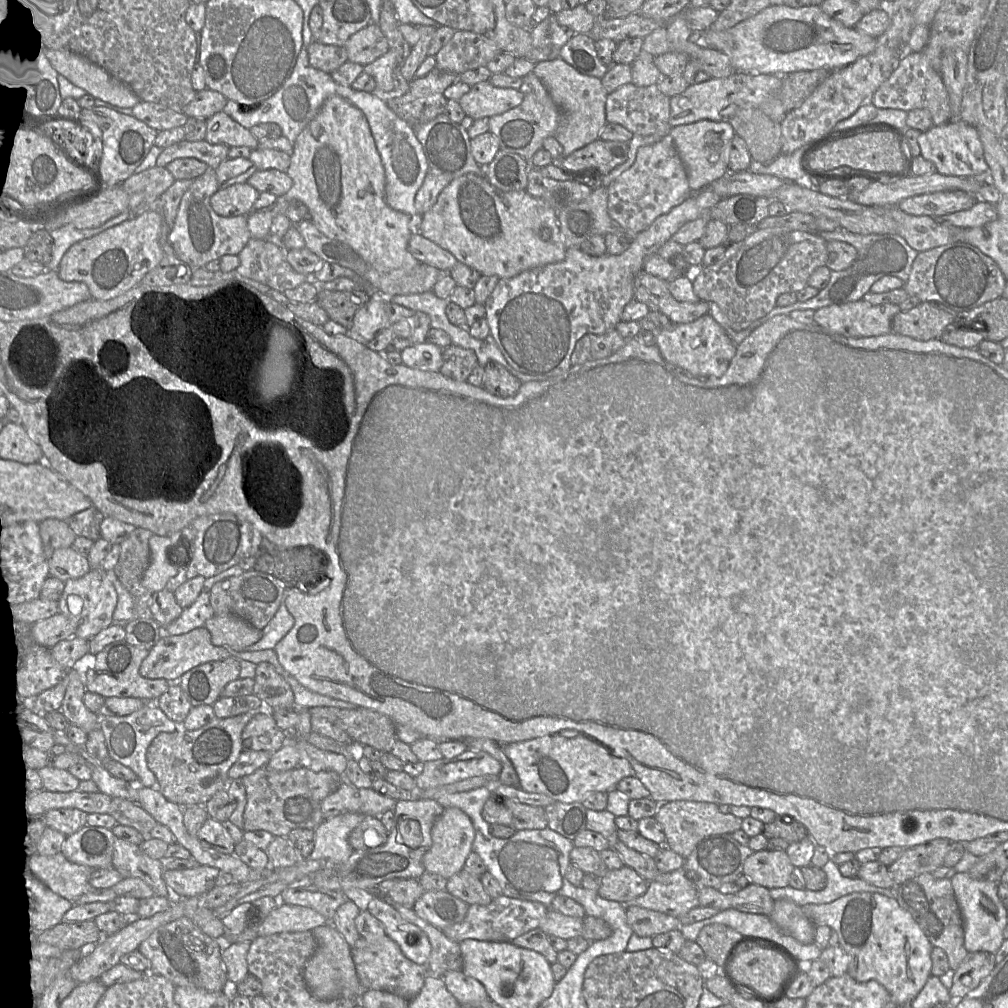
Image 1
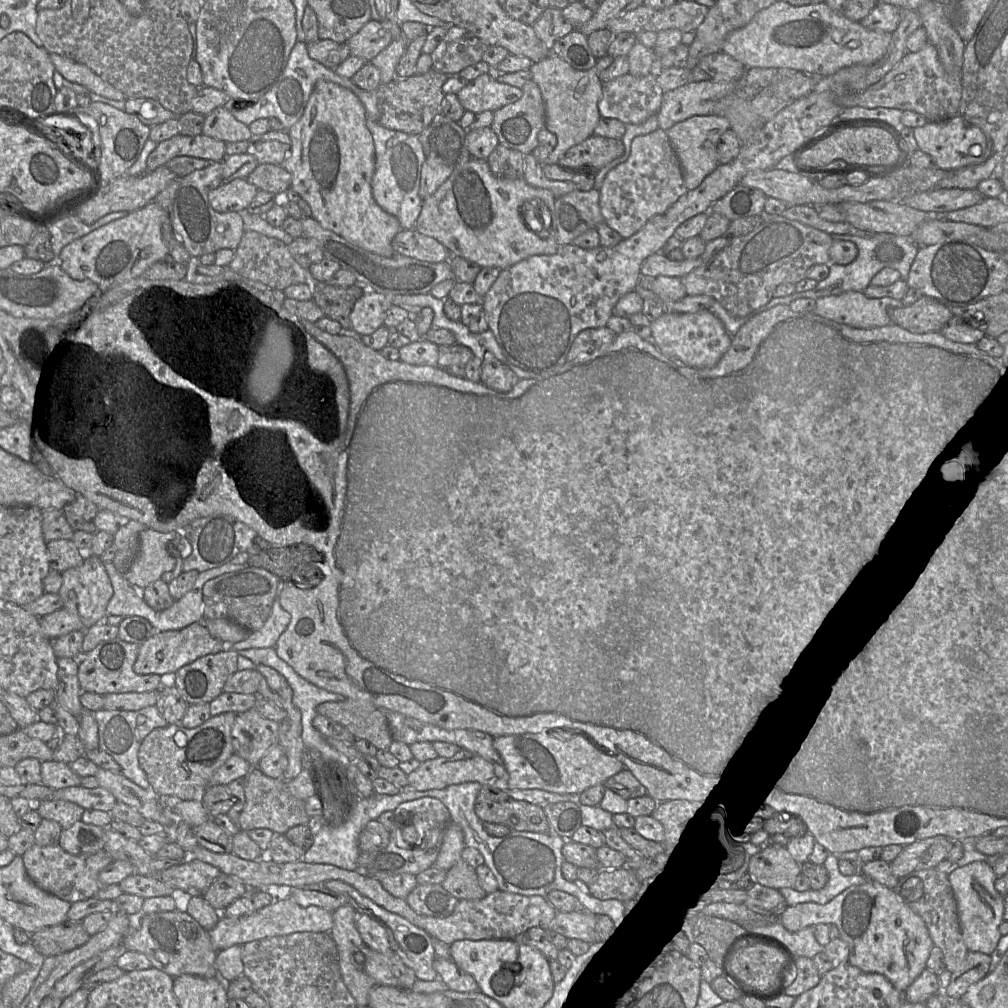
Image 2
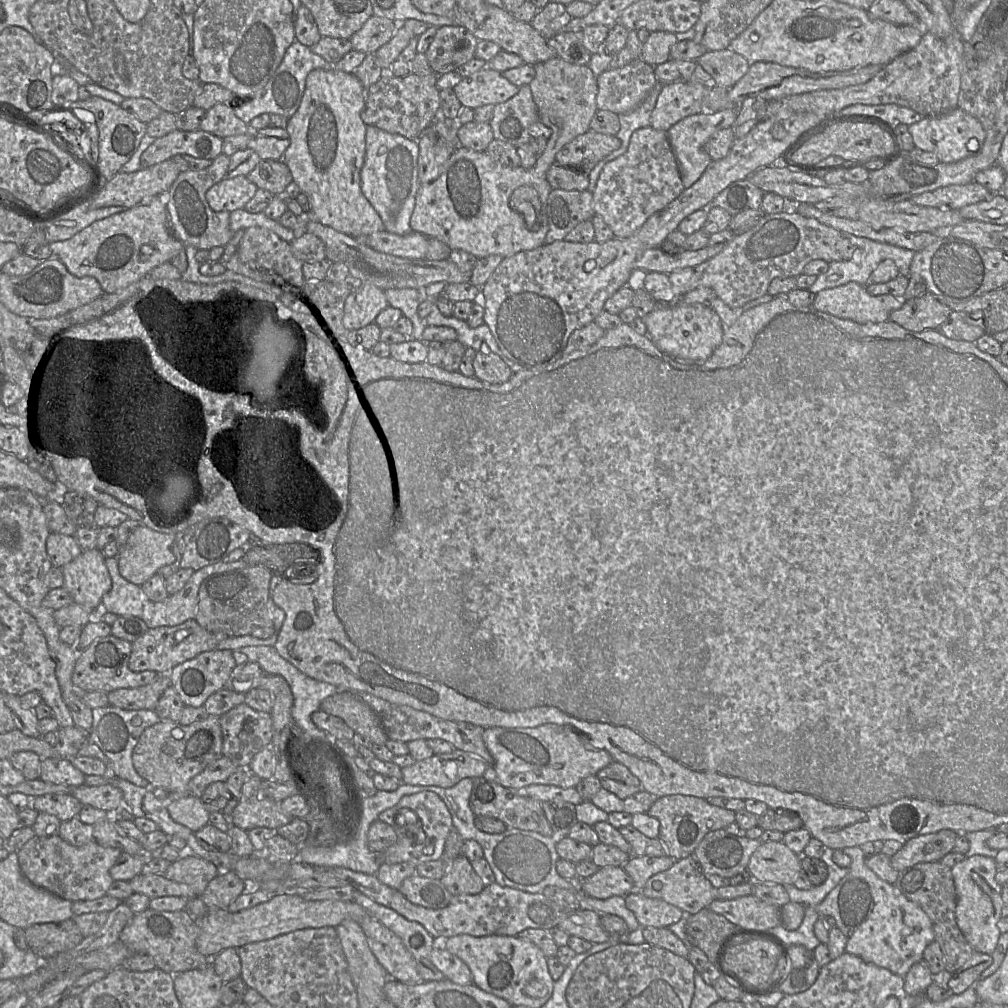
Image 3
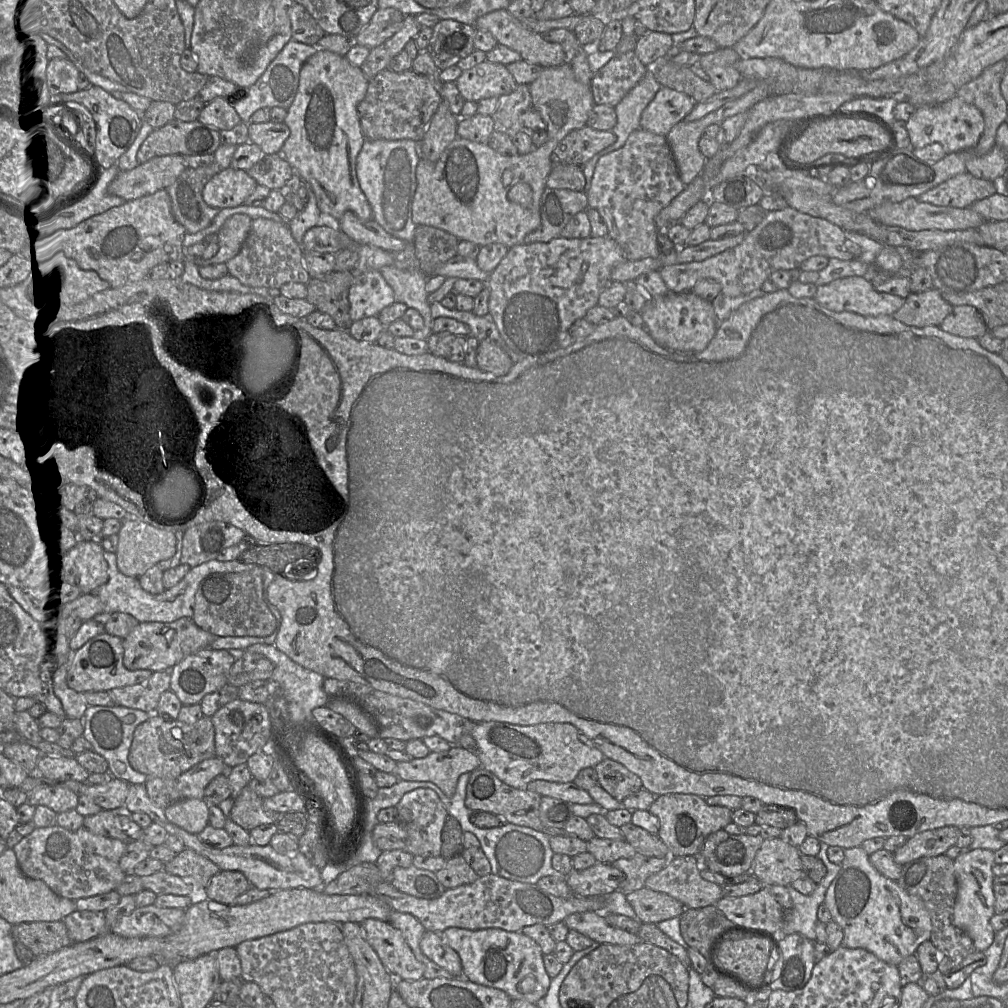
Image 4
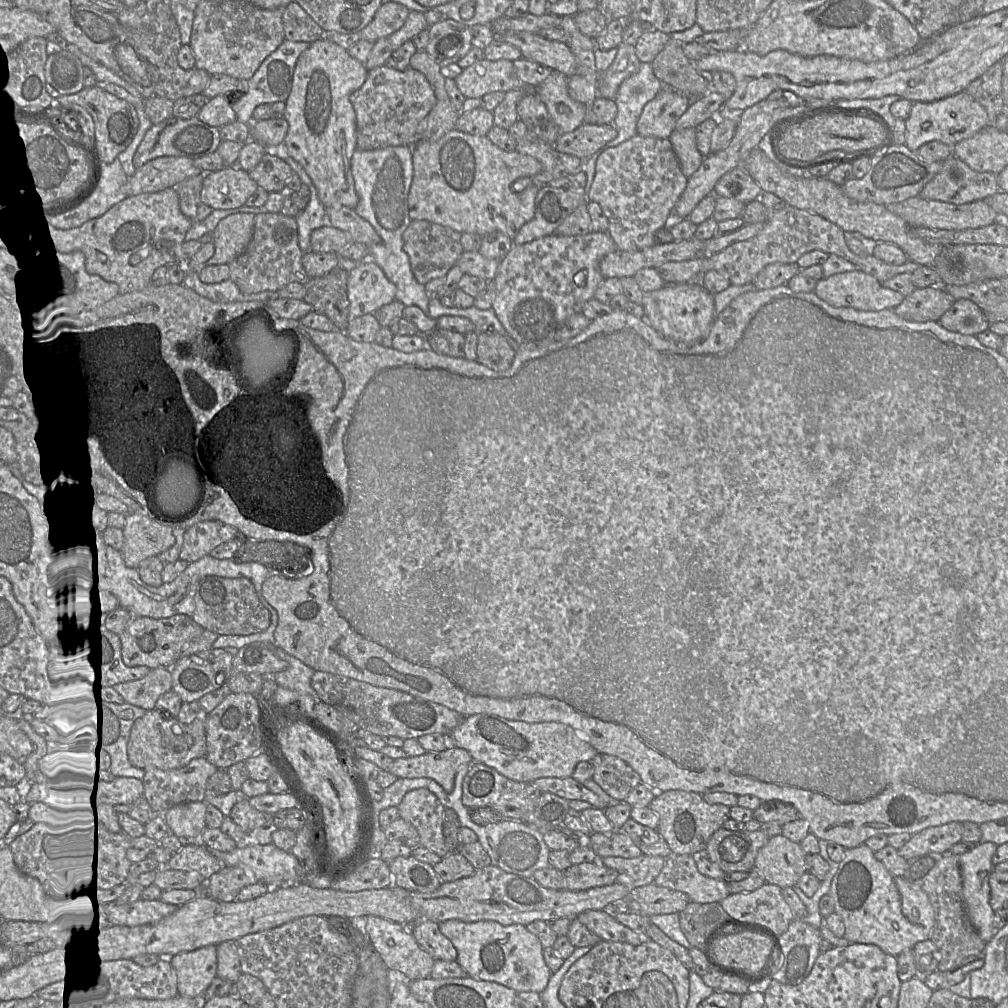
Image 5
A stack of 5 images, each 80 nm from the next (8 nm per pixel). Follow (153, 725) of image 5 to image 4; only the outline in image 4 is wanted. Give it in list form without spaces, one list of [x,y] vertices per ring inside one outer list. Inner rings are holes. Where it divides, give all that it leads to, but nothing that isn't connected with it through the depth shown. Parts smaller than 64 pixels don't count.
[[[153,713],[136,727],[128,760],[134,770],[146,777],[176,778],[198,763],[215,757],[214,739],[215,730],[209,716],[203,716],[193,724],[186,724]]]

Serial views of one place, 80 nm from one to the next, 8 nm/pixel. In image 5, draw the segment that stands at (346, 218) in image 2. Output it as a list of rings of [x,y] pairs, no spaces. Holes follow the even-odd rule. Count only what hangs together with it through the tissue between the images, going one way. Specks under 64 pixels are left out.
[[[325,38],[310,43],[296,62],[284,112],[289,129],[281,150],[302,165],[325,208],[345,206],[355,209],[359,201],[351,172],[357,134],[356,114],[350,95],[364,84],[367,74],[364,63]]]

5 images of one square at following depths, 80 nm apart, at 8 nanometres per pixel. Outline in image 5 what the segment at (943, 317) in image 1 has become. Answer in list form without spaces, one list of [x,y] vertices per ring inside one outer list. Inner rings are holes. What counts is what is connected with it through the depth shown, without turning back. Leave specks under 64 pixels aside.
[[[929,286],[916,288],[893,310],[909,322],[939,321],[954,301],[942,286]]]

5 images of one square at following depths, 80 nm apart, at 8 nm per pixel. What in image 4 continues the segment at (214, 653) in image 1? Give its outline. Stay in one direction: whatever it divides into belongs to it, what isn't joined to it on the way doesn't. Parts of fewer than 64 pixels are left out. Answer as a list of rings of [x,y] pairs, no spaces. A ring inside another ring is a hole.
[[[188,617],[169,623],[139,622],[123,639],[123,663],[128,670],[170,671],[186,656],[210,647],[215,637]]]

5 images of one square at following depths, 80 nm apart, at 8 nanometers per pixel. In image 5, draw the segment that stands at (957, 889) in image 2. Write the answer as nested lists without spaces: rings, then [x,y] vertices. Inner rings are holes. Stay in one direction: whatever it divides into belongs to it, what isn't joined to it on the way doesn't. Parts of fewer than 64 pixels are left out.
[[[981,842],[959,855],[965,909],[986,943],[997,931],[993,926],[995,911],[990,906],[989,886],[989,876],[994,868],[991,859],[997,847],[993,842]]]

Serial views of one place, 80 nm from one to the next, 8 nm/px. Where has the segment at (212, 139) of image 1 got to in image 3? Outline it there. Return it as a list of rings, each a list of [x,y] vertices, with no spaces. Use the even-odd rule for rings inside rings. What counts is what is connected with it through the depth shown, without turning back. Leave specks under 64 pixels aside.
[[[217,103],[206,111],[200,129],[222,139],[250,132],[249,124],[237,117],[234,109],[225,103]]]

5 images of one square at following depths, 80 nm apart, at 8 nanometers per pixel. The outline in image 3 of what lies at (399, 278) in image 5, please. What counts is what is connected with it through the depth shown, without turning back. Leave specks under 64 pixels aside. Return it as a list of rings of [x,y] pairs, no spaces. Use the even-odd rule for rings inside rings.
[[[375,126],[366,127],[366,154],[360,179],[362,192],[379,214],[385,230],[397,235],[413,232],[410,220],[422,184],[418,169],[419,144]],[[391,288],[385,290],[388,306],[401,310],[403,316],[406,316],[413,324],[413,339],[419,339],[423,330],[428,326],[426,319],[418,314],[418,306],[426,298],[424,289],[415,288]]]

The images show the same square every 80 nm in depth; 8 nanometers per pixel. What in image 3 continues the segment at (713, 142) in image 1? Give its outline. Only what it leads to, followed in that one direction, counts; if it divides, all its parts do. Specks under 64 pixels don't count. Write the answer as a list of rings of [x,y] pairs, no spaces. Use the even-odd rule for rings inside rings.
[[[737,106],[729,107],[712,114],[693,114],[673,126],[666,134],[679,166],[679,172],[684,188],[692,186],[703,174],[712,159],[706,151],[706,145],[711,136],[718,130],[733,125],[737,116]]]

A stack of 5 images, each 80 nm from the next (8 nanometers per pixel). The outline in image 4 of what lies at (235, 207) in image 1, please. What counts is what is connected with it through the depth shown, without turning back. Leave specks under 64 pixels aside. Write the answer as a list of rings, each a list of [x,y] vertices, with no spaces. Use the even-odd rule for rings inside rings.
[[[226,168],[214,175],[204,186],[202,198],[206,204],[213,208],[224,209],[237,207],[245,203],[246,199],[254,192],[258,183],[250,177],[247,170]]]

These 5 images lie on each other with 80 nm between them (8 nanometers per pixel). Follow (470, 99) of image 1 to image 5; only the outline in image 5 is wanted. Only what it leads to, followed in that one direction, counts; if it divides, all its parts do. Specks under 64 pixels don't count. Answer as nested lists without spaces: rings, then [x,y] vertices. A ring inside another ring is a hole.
[[[482,59],[465,68],[454,78],[458,90],[465,98],[478,98],[492,92],[509,92],[521,87],[511,60]]]

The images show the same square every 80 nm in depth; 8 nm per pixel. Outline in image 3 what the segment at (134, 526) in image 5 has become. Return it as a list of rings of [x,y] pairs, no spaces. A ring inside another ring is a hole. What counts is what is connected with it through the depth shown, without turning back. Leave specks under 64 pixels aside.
[[[142,524],[129,534],[117,555],[118,569],[127,581],[141,586],[166,565],[175,561],[173,543],[176,534],[165,534]]]

